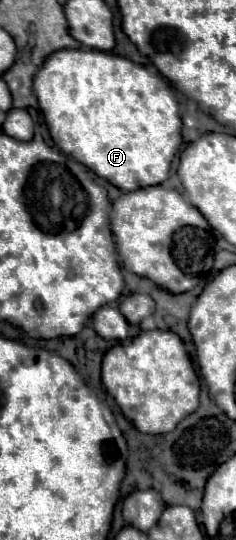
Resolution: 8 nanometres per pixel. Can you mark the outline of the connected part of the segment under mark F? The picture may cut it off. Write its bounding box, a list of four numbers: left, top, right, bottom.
[34,49,182,191]

